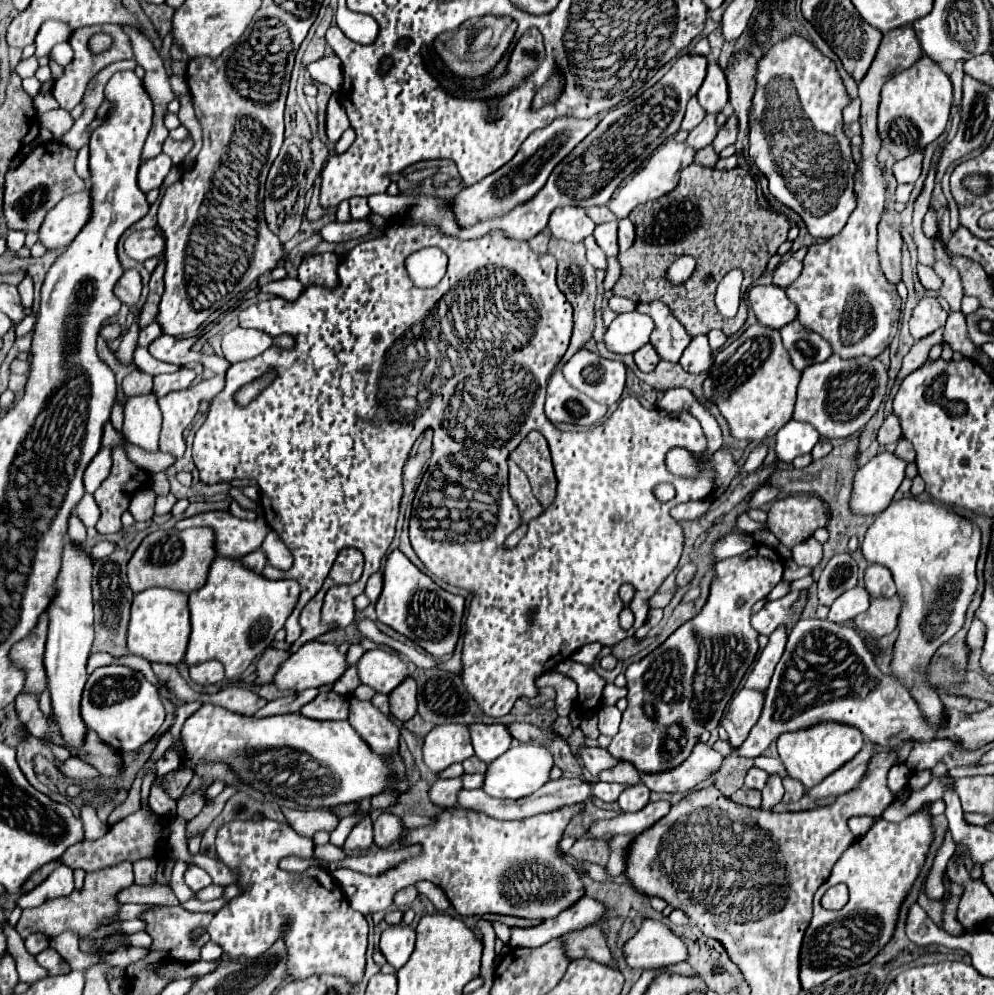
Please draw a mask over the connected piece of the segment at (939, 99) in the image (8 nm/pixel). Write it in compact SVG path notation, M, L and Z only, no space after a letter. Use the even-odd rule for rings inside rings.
M927 56L915 66L891 76L881 92L879 104L879 136L883 148L887 148L897 160L923 150L935 138L939 138L947 126L953 104L953 86L949 76Z

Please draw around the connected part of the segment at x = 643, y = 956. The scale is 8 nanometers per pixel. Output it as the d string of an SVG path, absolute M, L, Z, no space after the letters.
M645 918L642 926L623 946L625 960L631 968L657 970L663 966L685 962L689 950L685 942L675 936L667 924Z

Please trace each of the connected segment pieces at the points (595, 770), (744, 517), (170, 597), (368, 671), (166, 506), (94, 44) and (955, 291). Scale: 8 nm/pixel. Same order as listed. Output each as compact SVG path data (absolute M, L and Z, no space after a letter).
M585 746L585 748L581 750L581 758L583 758L583 762L585 762L585 768L587 768L593 776L597 776L599 772L609 770L609 768L613 768L613 766L617 764L617 760L615 760L605 748L589 748L589 746Z
M747 512L740 514L735 523L736 527L747 534L753 534L758 529L768 528L766 523L753 521Z
M149 588L135 594L127 636L127 648L131 654L143 656L149 662L179 664L185 660L189 632L191 624L189 624L187 594L169 588Z
M381 648L365 652L357 670L361 682L381 694L391 694L393 688L397 688L409 676L407 664L401 660L401 656Z
M167 494L167 496L157 496L157 504L155 504L155 514L167 514L171 508L173 508L173 504L177 502L177 498L173 496L173 494Z
M97 34L97 36L93 36L89 40L89 50L93 50L93 52L105 52L107 48L111 48L111 44L113 44L113 38L111 36Z
M935 238L935 266L933 268L943 280L943 286L939 288L939 296L943 296L949 302L951 310L961 310L961 300L965 296L963 284L961 284L957 268L945 258L945 252L937 238Z

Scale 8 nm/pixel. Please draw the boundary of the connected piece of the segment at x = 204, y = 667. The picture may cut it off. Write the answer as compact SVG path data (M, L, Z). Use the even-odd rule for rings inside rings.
M217 660L193 664L193 666L189 666L189 674L191 674L191 680L201 684L201 686L211 686L211 684L221 682L225 678L223 676L223 664L219 664Z

